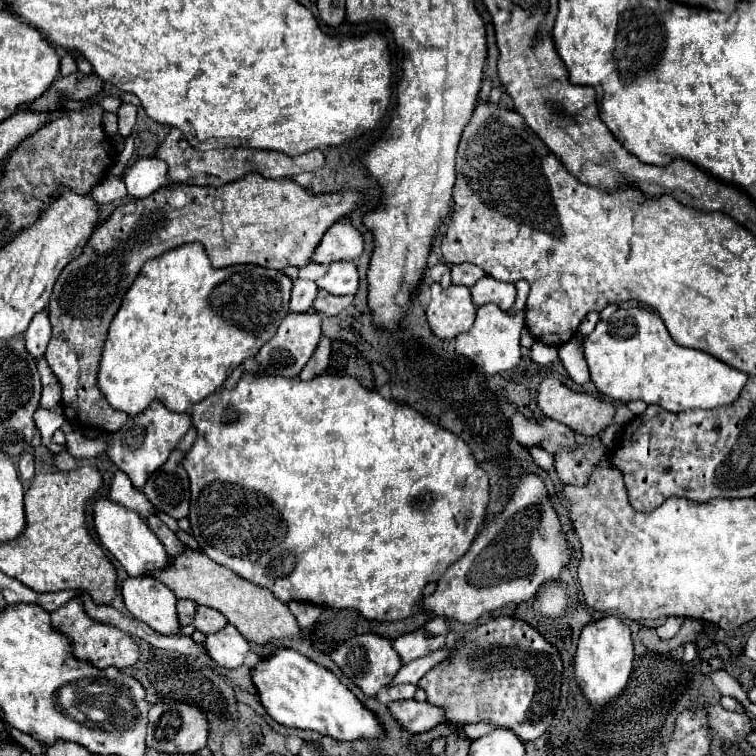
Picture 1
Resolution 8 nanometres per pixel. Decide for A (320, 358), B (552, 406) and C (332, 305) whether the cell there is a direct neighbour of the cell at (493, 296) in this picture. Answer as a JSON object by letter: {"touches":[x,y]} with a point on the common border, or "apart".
{"A":"apart","B":"apart","C":"apart"}

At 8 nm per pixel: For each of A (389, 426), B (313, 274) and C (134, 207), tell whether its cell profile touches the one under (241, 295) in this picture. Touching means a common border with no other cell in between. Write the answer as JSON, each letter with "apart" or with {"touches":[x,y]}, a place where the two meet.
{"A":{"touches":[205,398]},"B":{"touches":[287,275]},"C":{"touches":[134,281]}}

